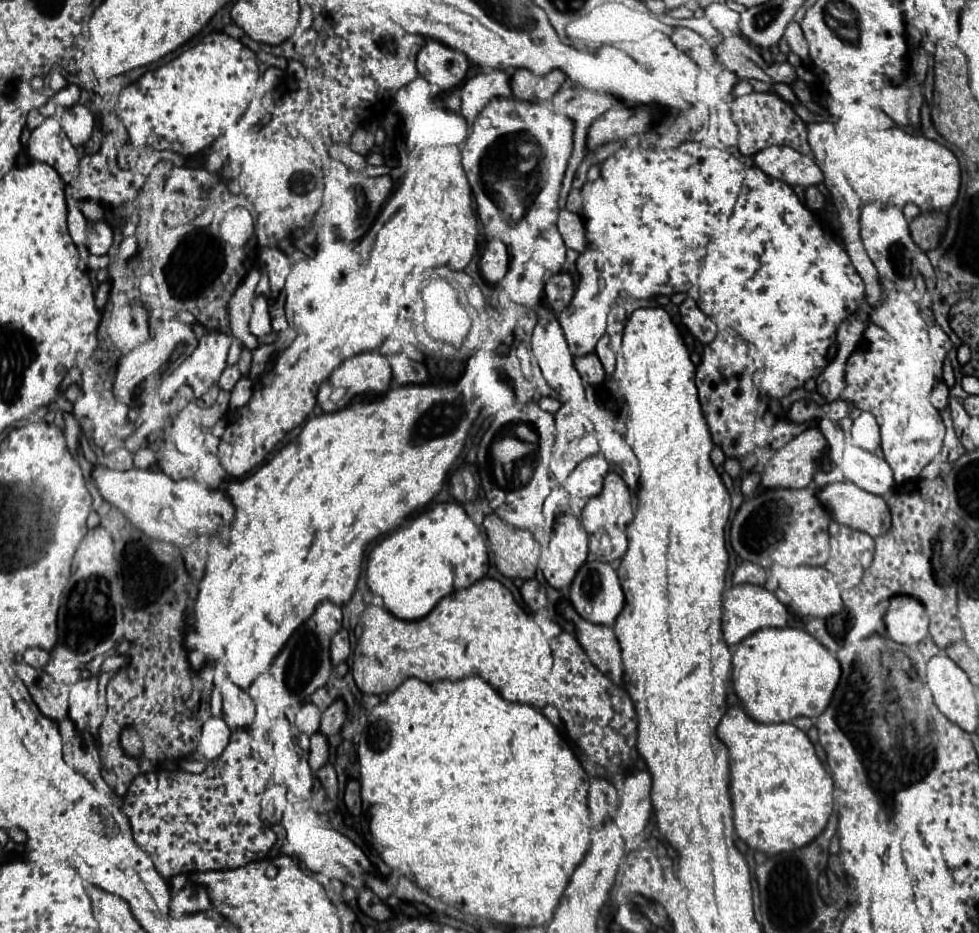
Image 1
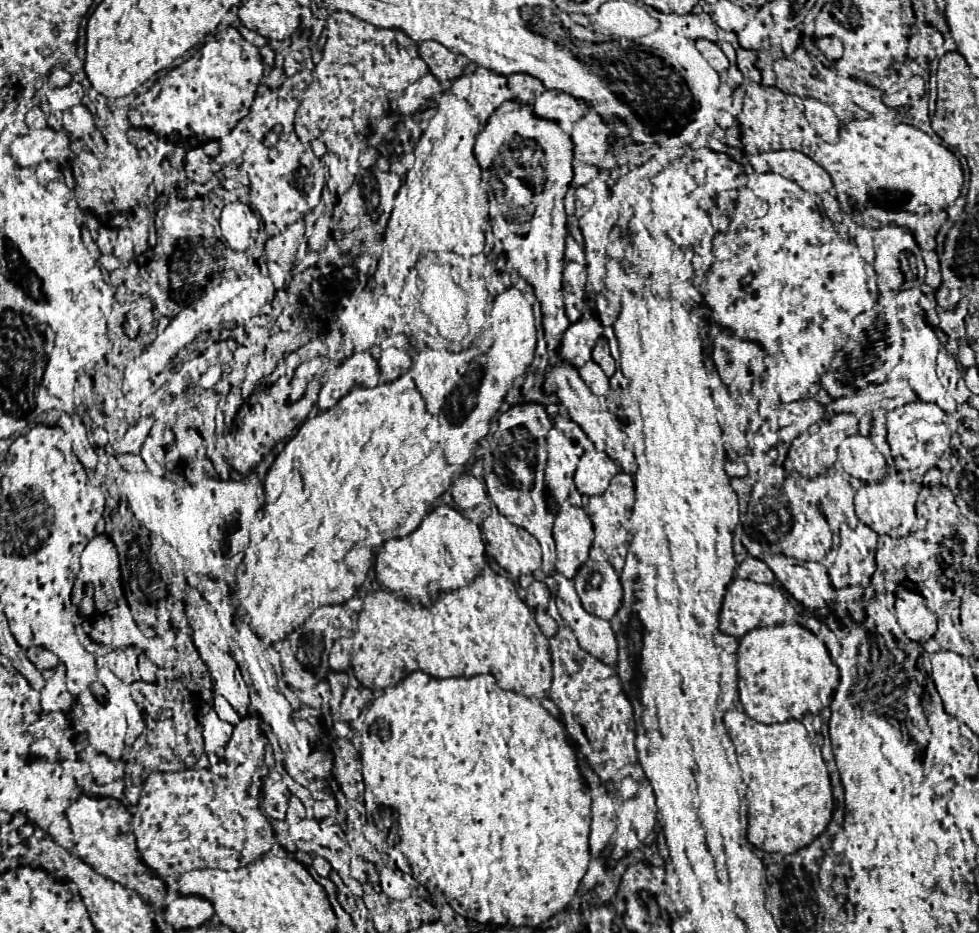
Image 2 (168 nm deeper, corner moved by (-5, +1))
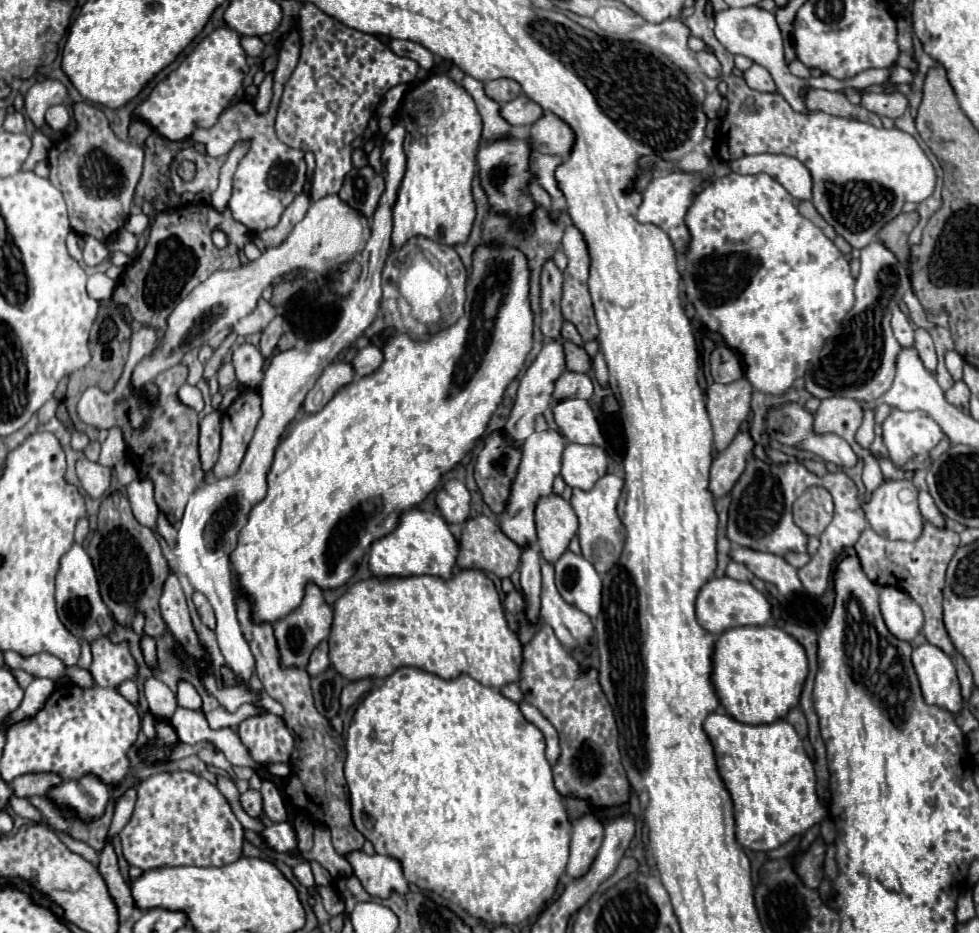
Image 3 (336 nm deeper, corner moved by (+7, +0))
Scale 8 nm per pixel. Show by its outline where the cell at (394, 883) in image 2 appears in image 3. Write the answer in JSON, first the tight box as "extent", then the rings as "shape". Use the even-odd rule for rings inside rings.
{"extent":[346,850,408,898],"shape":[[[362,850],[348,852],[346,860],[350,862],[354,876],[362,882],[364,890],[370,896],[388,898],[392,892],[398,894],[408,892],[408,882],[404,878],[400,860],[382,854],[368,856]]]}

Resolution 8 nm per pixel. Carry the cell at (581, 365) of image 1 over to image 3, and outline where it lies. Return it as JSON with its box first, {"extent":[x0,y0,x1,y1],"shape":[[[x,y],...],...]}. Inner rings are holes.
{"extent":[552,372,592,402],"shape":[[[562,372],[560,378],[554,384],[554,394],[552,398],[556,402],[568,400],[568,398],[584,398],[588,400],[592,396],[592,382],[586,374],[572,374],[572,372]]]}

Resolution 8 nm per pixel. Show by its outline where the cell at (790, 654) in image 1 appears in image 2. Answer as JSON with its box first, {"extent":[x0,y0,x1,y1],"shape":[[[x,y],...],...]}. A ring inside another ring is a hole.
{"extent":[738,623,840,723],"shape":[[[778,623],[778,625],[762,625],[754,627],[748,633],[744,633],[738,641],[738,693],[740,703],[748,717],[754,721],[764,723],[776,723],[786,719],[800,719],[804,713],[820,713],[824,707],[830,705],[832,693],[840,681],[840,669],[836,669],[836,663],[828,651],[828,647],[822,643],[818,635],[808,631],[806,627],[798,623]]]}

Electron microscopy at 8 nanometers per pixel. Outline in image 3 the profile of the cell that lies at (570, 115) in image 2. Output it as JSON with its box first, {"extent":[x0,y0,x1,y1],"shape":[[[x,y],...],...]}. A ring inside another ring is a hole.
{"extent":[500,94,542,126],"shape":[[[520,94],[512,102],[506,102],[500,106],[500,116],[510,126],[530,126],[542,116],[542,108],[536,102],[532,102],[528,96]]]}

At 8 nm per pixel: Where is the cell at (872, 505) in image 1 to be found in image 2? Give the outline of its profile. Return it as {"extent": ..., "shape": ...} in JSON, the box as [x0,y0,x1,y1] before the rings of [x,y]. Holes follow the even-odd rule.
{"extent":[854,473,920,537],"shape":[[[890,473],[880,483],[862,483],[860,489],[854,491],[854,511],[864,525],[874,529],[878,535],[888,537],[904,537],[914,527],[914,501],[920,491],[918,483],[900,481],[894,473]]]}

